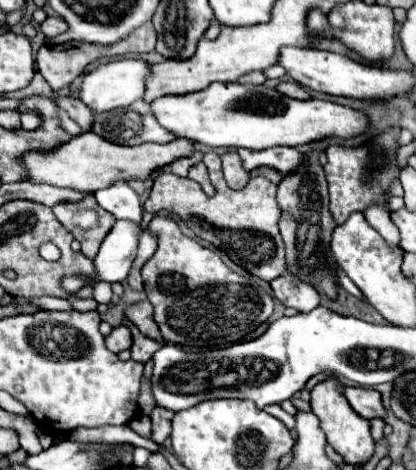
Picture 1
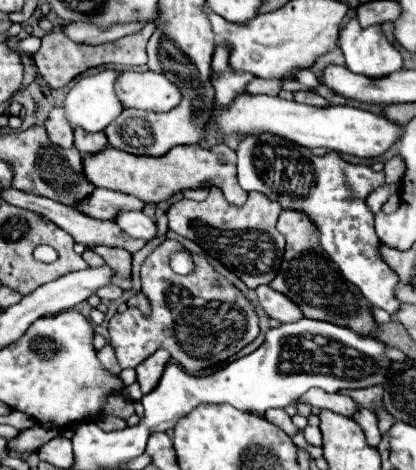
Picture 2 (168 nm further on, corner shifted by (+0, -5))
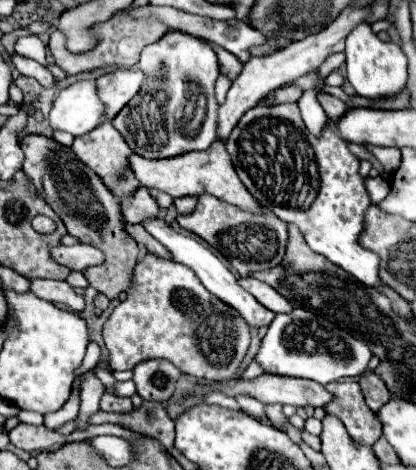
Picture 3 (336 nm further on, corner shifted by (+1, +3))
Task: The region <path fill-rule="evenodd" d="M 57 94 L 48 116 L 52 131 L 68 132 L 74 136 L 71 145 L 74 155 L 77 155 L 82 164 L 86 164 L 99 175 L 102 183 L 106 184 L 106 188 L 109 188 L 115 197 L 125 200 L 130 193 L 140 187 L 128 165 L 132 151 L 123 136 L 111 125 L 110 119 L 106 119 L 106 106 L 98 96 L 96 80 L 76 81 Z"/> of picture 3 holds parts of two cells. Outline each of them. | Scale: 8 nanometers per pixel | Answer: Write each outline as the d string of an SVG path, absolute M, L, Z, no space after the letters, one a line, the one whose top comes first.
M81 80L68 85L64 90L57 92L57 98L54 99L53 108L49 113L49 124L52 131L58 130L68 132L76 137L92 132L94 128L106 121L106 106L98 96L96 80Z
M106 119L105 123L99 124L92 132L74 137L71 148L82 164L86 164L97 173L102 183L106 184L106 188L109 188L109 191L119 200L125 200L130 193L140 187L136 176L133 175L133 172L130 172L128 165L128 159L132 153L131 148L126 144L123 136L111 125L110 119Z

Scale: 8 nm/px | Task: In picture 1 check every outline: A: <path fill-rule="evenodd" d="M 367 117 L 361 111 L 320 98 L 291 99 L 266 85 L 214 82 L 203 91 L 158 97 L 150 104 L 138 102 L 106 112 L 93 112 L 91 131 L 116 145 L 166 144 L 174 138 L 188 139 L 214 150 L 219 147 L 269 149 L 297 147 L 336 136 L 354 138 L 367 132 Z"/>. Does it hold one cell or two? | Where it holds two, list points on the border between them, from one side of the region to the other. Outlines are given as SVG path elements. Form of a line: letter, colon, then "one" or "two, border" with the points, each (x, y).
A: two, border (149, 104), (149, 111), (155, 120), (175, 137)

